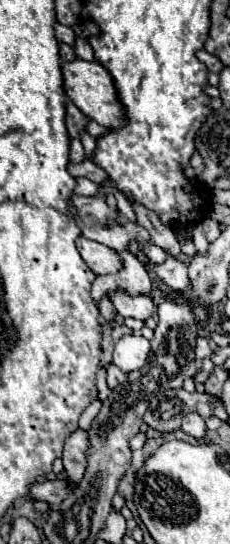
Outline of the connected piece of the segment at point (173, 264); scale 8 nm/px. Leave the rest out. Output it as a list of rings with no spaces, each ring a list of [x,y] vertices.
[[[167,257],[163,263],[151,263],[151,273],[163,281],[165,285],[169,285],[171,289],[185,289],[189,287],[189,277],[187,277],[187,267],[183,261],[175,259],[175,257]]]

